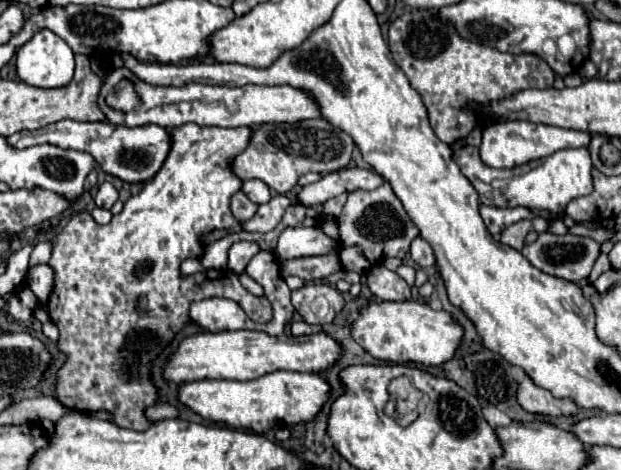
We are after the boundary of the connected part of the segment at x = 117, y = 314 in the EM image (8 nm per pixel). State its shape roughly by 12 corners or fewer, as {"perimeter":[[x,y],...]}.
{"perimeter":[[171,128],[109,224],[53,240],[57,400],[147,430],[151,360],[191,302],[273,318],[237,278],[179,264],[239,232],[253,128]]}

